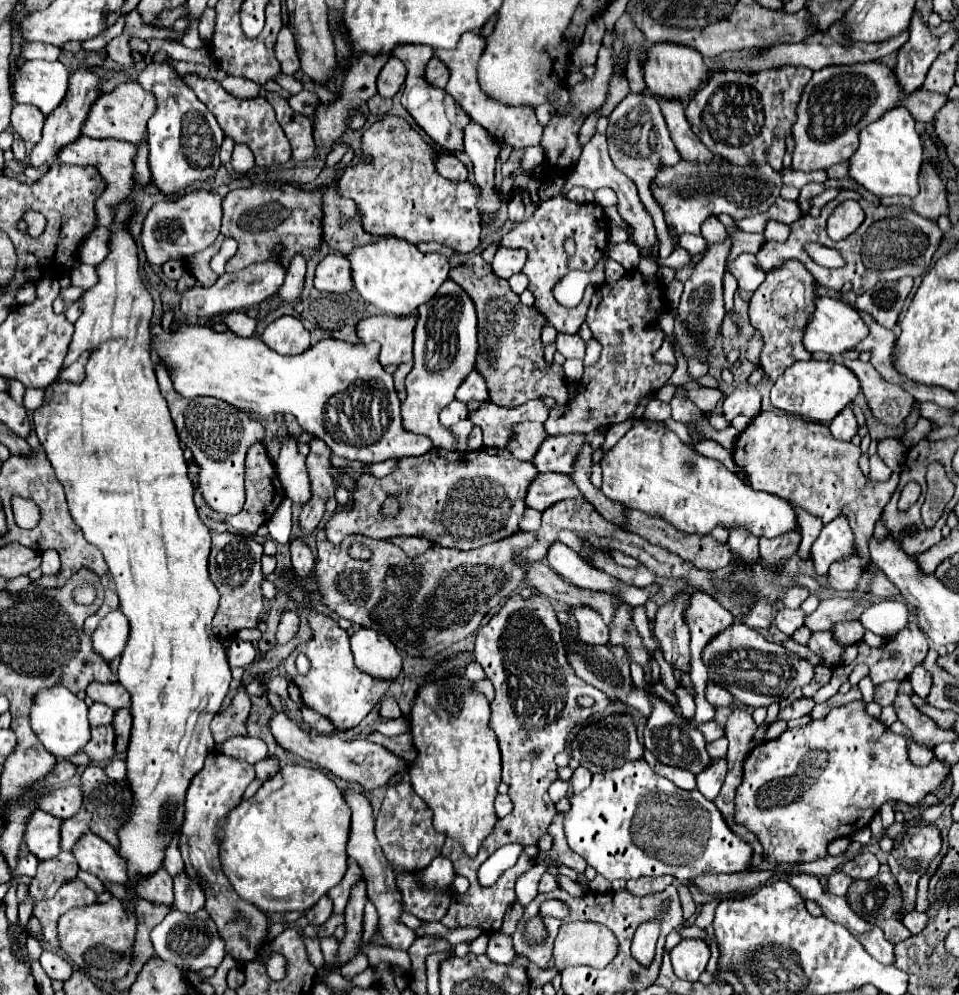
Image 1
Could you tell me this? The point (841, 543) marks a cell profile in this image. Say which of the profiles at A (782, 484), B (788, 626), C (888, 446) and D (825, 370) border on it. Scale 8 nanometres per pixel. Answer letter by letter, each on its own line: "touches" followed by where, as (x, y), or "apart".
A: touches (850, 529)
B: apart
C: apart
D: apart

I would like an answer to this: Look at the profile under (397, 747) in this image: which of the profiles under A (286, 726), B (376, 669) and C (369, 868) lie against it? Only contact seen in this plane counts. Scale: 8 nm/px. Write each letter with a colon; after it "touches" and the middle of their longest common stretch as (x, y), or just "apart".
A: touches (388, 750)
B: apart
C: apart

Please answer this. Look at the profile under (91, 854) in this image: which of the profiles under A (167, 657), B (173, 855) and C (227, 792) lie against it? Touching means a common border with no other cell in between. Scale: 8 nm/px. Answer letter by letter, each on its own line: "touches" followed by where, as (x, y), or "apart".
A: touches (125, 864)
B: apart
C: apart

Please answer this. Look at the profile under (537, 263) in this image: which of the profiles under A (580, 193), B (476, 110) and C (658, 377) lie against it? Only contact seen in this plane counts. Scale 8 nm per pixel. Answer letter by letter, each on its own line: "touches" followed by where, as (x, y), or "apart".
A: touches (577, 202)
B: apart
C: touches (588, 304)

